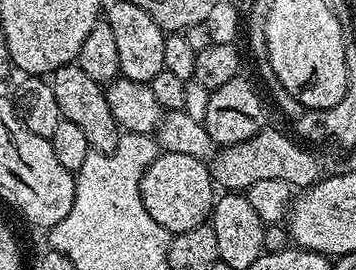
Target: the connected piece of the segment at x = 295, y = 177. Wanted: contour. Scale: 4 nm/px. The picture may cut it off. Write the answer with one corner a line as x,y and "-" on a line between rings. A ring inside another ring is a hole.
267,125
248,141
234,143
230,147
219,146
208,160
210,176
219,188
230,193
242,193
256,182
276,178
289,183
294,189
308,188
320,178
318,159
312,152
305,151
297,138
294,139
289,139
284,132
277,131
273,125

